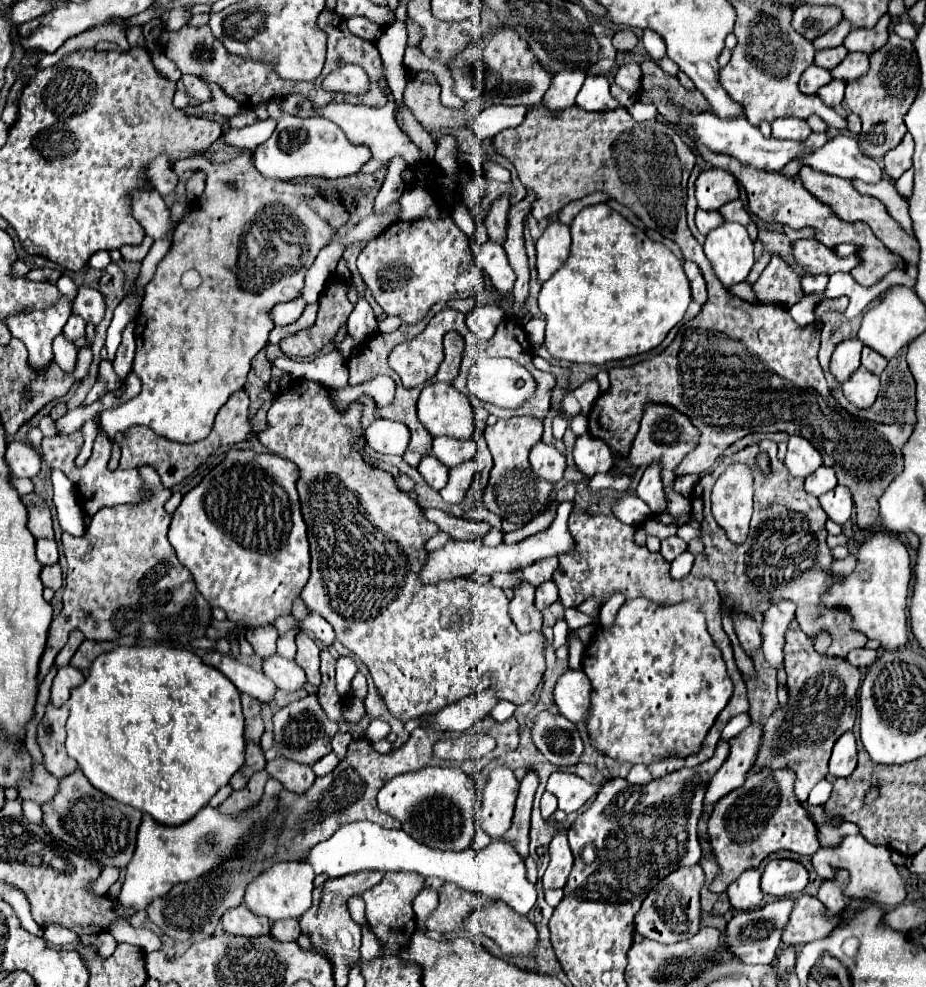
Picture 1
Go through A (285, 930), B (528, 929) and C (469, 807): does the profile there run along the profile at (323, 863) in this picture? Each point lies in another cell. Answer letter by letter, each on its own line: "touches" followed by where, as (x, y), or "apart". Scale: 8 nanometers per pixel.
A: apart
B: touches (510, 907)
C: touches (432, 846)

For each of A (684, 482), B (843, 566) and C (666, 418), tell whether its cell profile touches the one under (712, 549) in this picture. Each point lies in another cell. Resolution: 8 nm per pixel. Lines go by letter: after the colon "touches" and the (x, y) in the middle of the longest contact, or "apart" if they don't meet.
A: touches (693, 487)
B: touches (828, 568)
C: touches (690, 504)

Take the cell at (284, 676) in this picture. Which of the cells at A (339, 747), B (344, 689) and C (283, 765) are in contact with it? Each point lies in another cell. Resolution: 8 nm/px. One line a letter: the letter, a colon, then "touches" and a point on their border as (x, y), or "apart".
A: apart
B: apart
C: apart

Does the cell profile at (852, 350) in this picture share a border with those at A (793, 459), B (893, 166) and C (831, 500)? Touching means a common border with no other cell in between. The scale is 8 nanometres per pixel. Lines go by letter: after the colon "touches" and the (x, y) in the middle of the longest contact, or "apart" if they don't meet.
A: apart
B: apart
C: apart

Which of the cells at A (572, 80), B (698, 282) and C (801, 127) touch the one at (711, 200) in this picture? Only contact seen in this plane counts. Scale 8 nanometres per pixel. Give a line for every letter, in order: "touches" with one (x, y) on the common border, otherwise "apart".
A: apart
B: apart
C: apart

